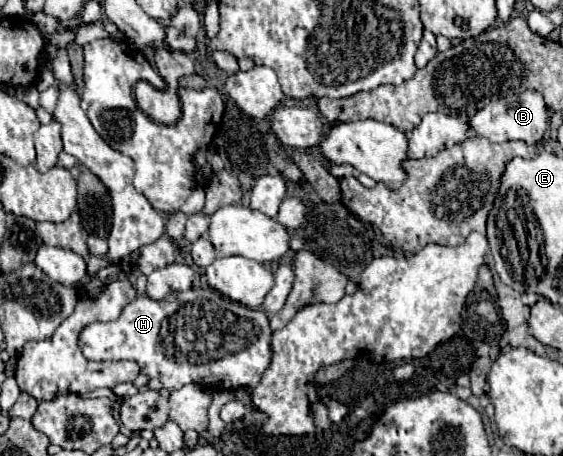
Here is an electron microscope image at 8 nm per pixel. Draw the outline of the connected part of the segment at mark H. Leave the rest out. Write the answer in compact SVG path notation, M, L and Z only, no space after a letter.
M188 289L162 301L136 297L120 319L88 325L78 339L90 361L136 361L148 377L158 377L168 391L198 383L210 389L256 387L272 361L272 331L260 309L236 303L214 289Z

